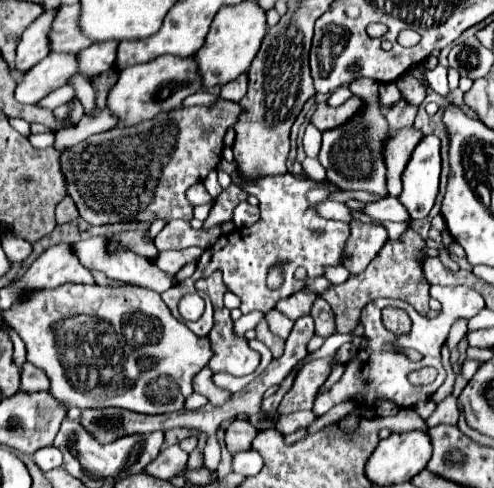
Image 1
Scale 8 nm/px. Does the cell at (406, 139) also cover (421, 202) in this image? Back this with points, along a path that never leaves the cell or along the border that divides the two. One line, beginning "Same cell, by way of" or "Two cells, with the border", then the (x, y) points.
Two cells, with the border (398, 198), (403, 189), (402, 173), (410, 160), (411, 152), (414, 152), (420, 141), (425, 138), (425, 134)

